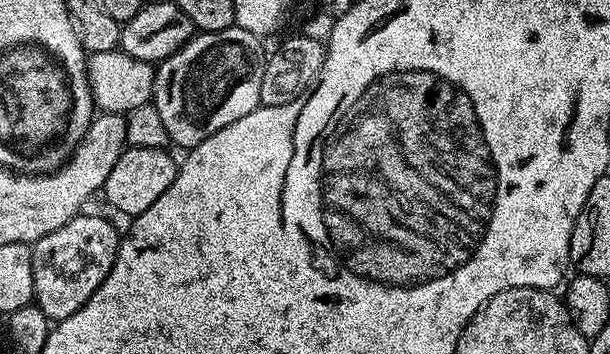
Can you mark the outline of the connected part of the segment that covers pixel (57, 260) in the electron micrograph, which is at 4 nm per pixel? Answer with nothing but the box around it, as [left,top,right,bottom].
[31,212,121,323]

